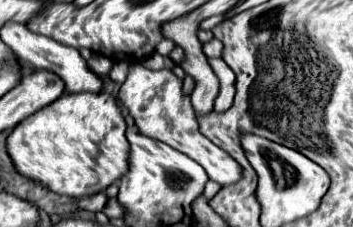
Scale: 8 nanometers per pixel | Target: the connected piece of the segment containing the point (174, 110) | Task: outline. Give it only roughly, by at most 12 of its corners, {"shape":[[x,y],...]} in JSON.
{"shape":[[132,63],[118,99],[152,139],[230,185],[240,165],[198,131],[182,79]]}

